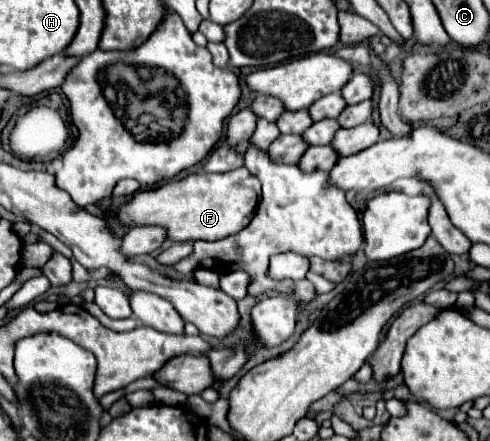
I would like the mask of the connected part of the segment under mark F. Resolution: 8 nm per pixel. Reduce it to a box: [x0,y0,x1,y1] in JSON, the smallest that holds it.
[116,166,260,242]

